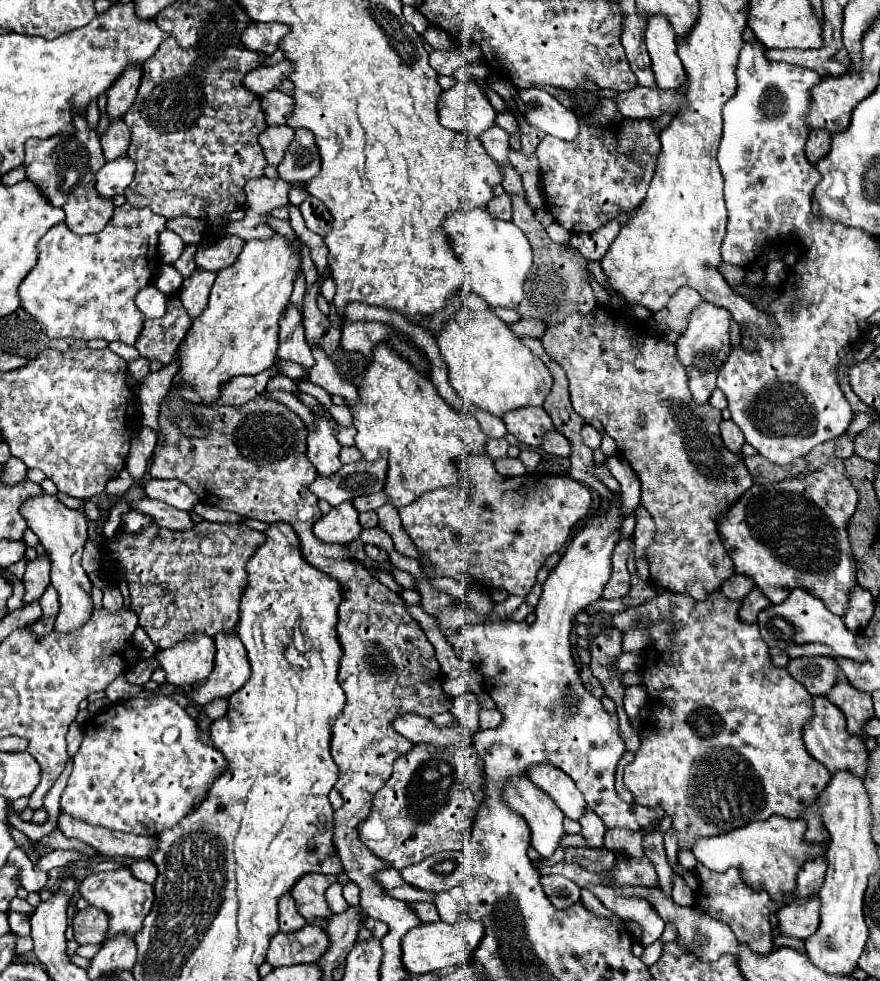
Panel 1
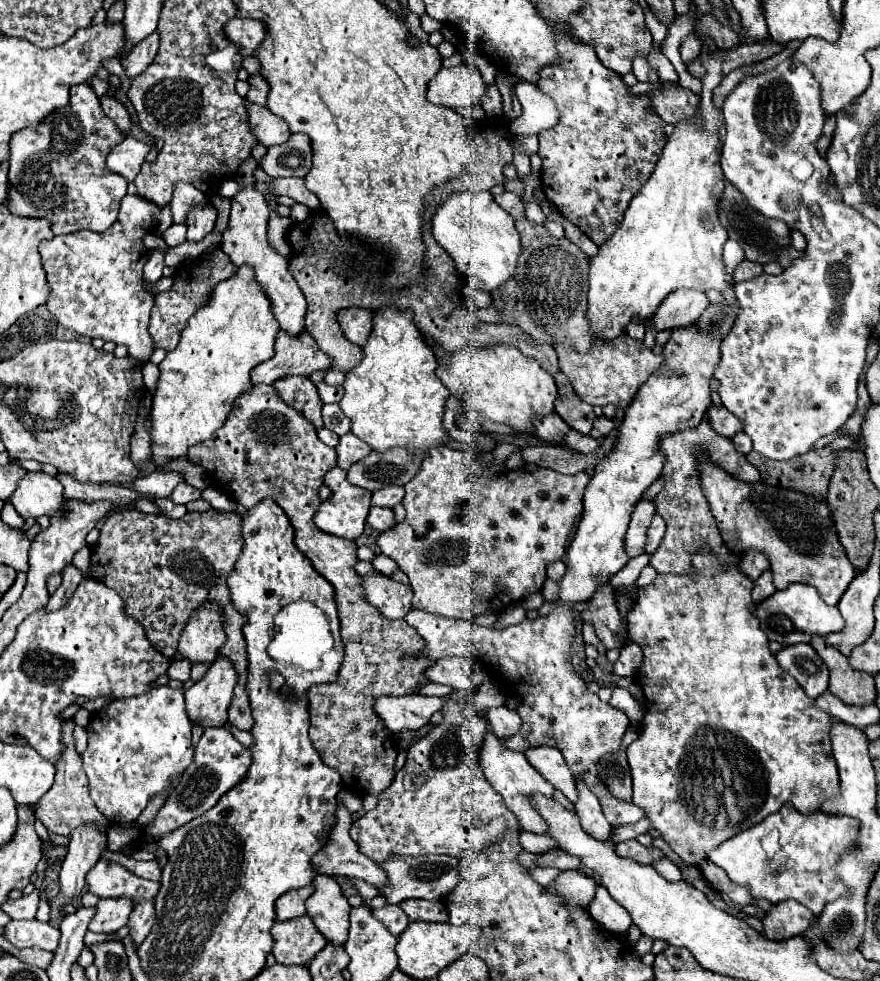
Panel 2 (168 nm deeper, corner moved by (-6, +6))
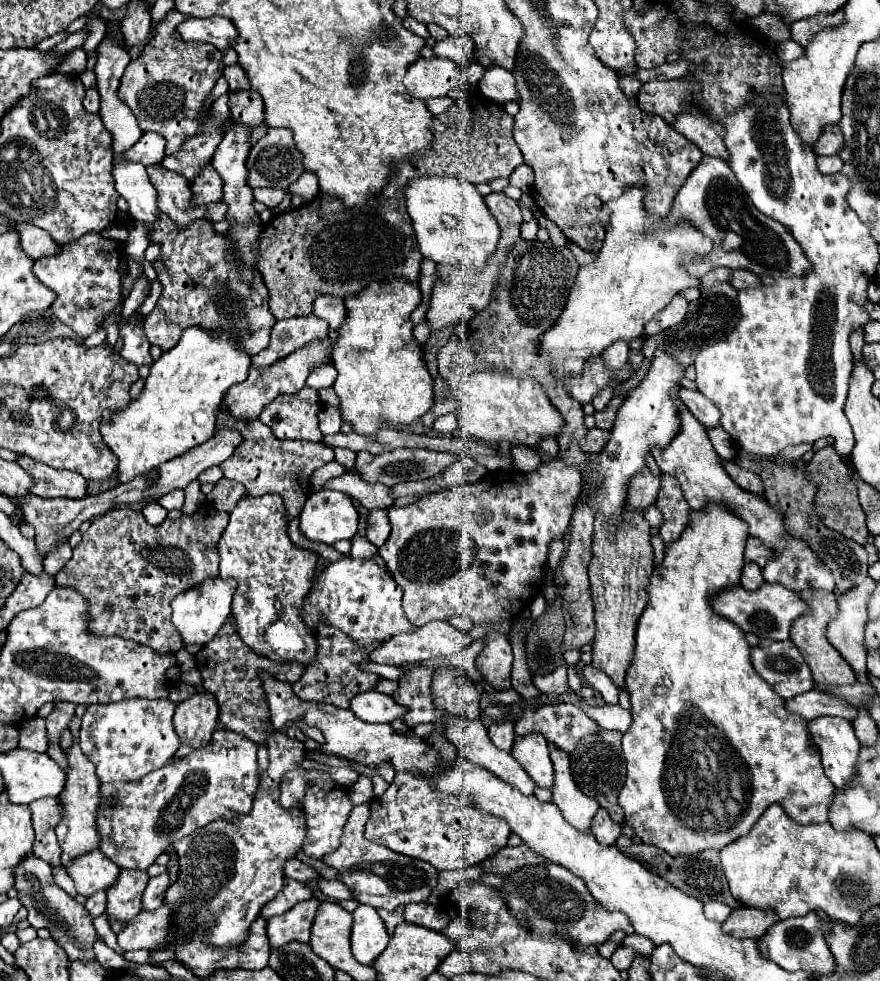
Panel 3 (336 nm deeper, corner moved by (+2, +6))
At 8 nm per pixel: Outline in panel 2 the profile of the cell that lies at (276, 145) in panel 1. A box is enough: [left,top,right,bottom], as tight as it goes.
[246,102,290,148]

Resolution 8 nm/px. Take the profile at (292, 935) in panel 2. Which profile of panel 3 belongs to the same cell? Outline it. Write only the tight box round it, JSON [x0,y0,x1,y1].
[266,898,318,948]

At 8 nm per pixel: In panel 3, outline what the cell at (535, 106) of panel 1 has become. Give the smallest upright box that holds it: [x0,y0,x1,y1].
[478,68,520,104]

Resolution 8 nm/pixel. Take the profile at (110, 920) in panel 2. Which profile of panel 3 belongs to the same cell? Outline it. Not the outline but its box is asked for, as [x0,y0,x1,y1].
[106,870,148,922]

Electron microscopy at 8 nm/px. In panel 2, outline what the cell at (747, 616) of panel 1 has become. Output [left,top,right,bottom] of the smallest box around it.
[752,570,776,604]

